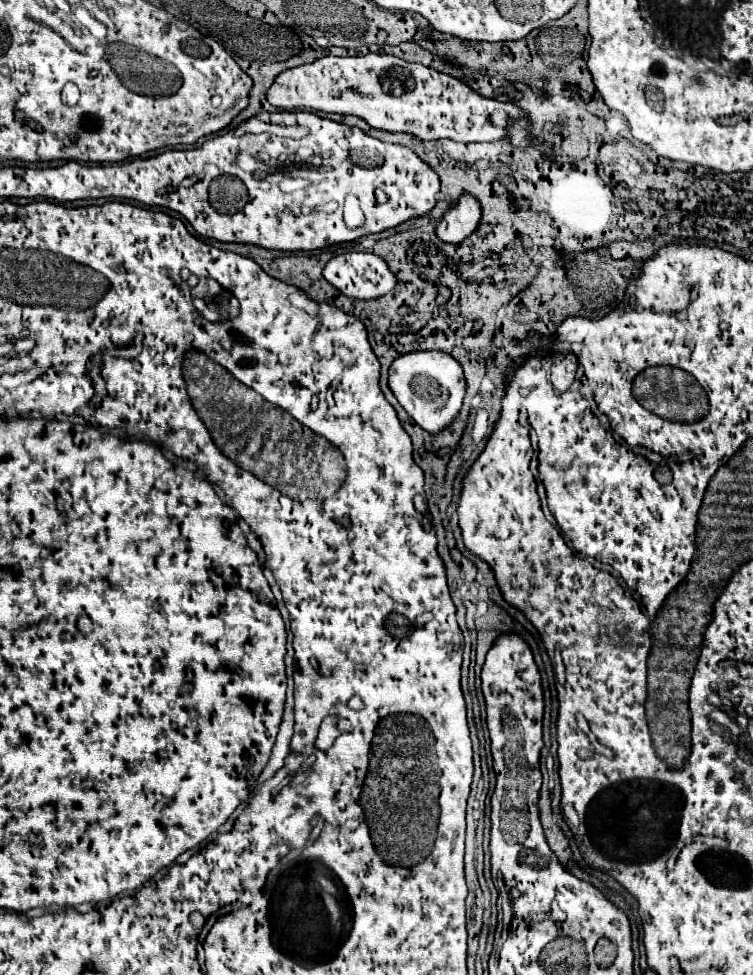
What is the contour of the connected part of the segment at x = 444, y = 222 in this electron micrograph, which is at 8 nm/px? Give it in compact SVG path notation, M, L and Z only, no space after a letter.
M462 193L436 225L436 237L444 243L458 245L476 231L480 219L482 219L480 201L470 193Z

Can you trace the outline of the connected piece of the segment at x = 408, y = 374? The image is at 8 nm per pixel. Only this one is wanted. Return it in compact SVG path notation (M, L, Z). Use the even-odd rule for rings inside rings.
M412 351L396 357L388 369L388 387L406 413L428 433L438 433L454 421L462 407L466 381L460 363L442 351Z

